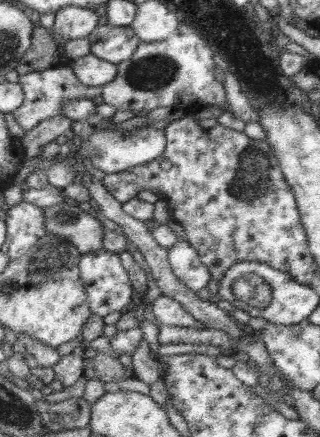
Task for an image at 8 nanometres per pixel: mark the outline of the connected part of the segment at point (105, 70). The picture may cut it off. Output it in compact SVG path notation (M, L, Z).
M89 53L70 61L77 80L90 87L104 87L116 77L117 70L114 63L102 60L96 55Z

